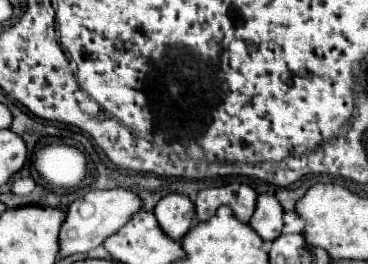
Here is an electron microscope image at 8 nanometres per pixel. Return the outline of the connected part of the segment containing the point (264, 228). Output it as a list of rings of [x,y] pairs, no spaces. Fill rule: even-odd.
[[[267,193],[257,197],[257,209],[249,221],[251,229],[259,233],[263,241],[273,241],[281,235],[283,229],[283,207],[279,201]]]

